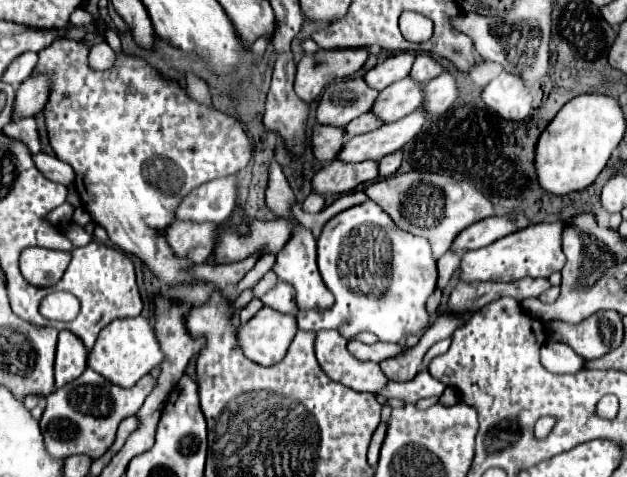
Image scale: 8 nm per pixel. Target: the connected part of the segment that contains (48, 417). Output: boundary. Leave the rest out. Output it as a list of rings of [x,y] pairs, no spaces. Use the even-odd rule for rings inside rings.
[[[85,369],[81,377],[73,379],[65,387],[55,389],[47,397],[47,407],[41,417],[41,433],[45,437],[47,451],[59,459],[79,453],[87,453],[93,459],[101,457],[113,445],[119,421],[135,415],[139,405],[143,403],[141,399],[145,399],[153,387],[155,379],[151,375],[139,379],[135,387],[123,389],[103,379],[99,373]]]

